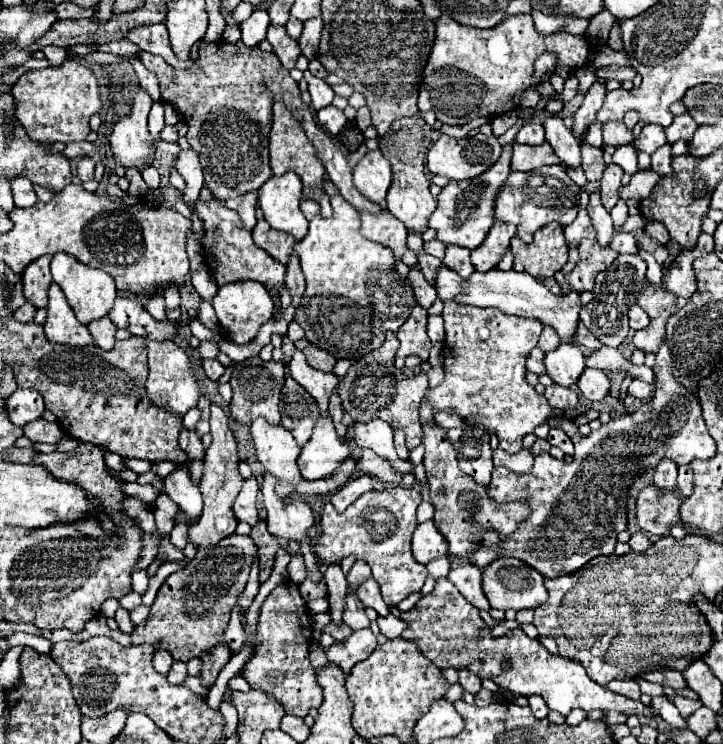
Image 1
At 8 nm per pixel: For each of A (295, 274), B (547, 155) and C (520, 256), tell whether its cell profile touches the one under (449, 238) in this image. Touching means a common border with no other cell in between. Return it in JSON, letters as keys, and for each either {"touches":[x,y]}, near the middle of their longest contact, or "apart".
{"A":"apart","B":{"touches":[512,156]},"C":"apart"}

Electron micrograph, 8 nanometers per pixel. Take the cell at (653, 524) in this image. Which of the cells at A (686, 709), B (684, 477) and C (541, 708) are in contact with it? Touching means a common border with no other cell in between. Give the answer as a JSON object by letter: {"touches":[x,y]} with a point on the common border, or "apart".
{"A":"apart","B":{"touches":[678,494]},"C":"apart"}

